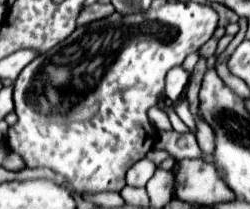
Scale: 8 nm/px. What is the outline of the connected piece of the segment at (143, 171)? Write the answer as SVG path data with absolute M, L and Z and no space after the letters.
M147 158L135 162L135 164L129 168L129 172L127 172L127 184L129 184L129 186L145 186L145 184L149 182L149 178L153 176L155 168L157 168L157 166L155 166L151 160L147 160Z

